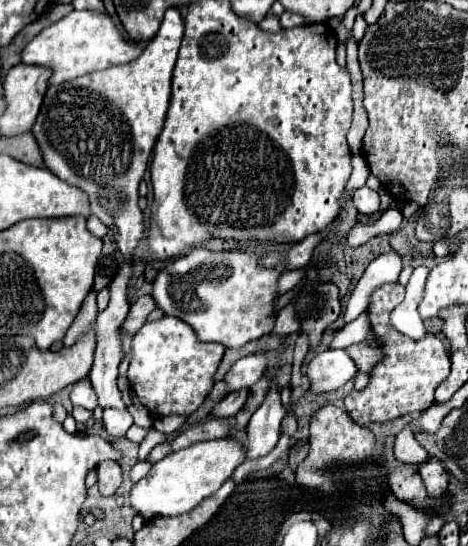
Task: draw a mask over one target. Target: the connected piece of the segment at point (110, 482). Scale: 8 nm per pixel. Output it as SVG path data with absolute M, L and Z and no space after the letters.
M104 461L98 465L98 487L102 495L114 495L122 481L122 471L116 461Z

